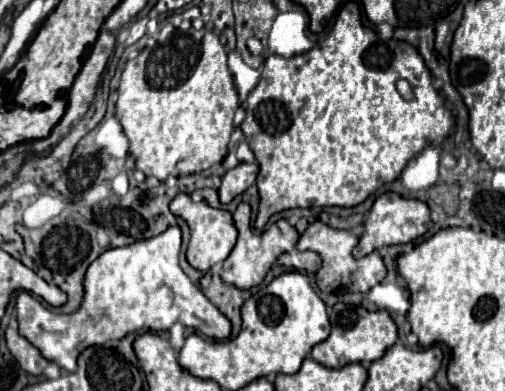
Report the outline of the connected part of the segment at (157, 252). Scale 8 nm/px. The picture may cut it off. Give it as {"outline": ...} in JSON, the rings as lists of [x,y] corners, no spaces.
{"outline":[[[171,226],[167,232],[151,240],[103,252],[103,256],[87,268],[83,304],[73,314],[49,312],[31,294],[21,292],[17,296],[19,334],[27,336],[27,340],[31,340],[31,344],[35,344],[35,348],[57,366],[63,364],[63,360],[71,360],[71,356],[79,356],[89,346],[105,344],[107,340],[121,340],[137,330],[169,330],[175,322],[195,328],[209,338],[229,338],[231,322],[181,270],[179,250],[181,230],[179,226]]]}

